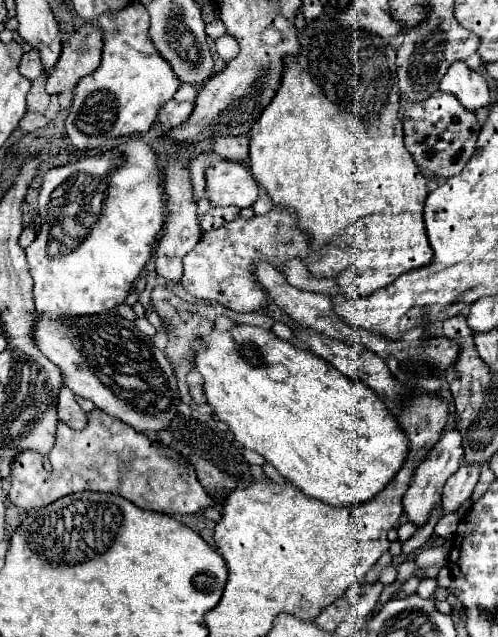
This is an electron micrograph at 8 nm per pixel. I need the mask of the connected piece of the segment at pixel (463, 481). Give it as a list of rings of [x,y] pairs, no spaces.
[[[463,463],[451,475],[451,479],[447,479],[445,489],[443,489],[443,509],[445,509],[445,513],[457,511],[459,505],[471,497],[473,487],[477,485],[479,473],[481,473],[481,465]]]

